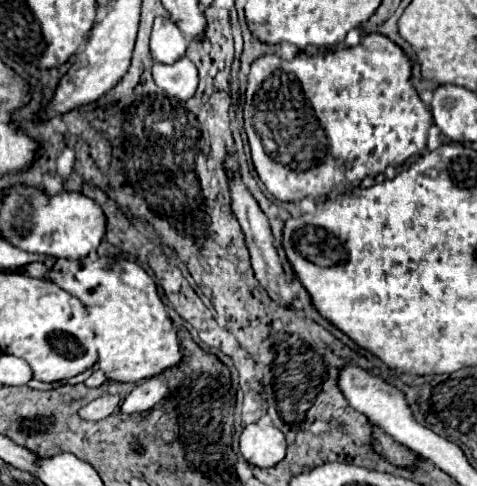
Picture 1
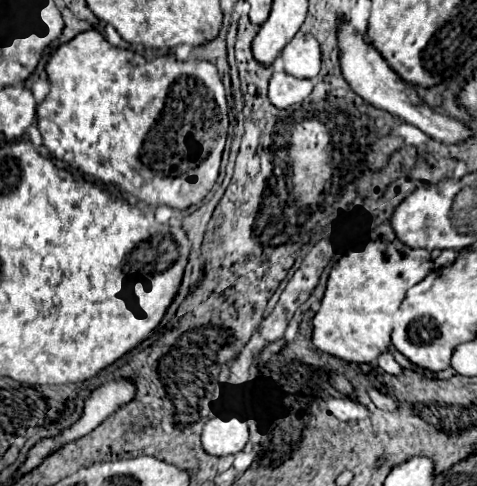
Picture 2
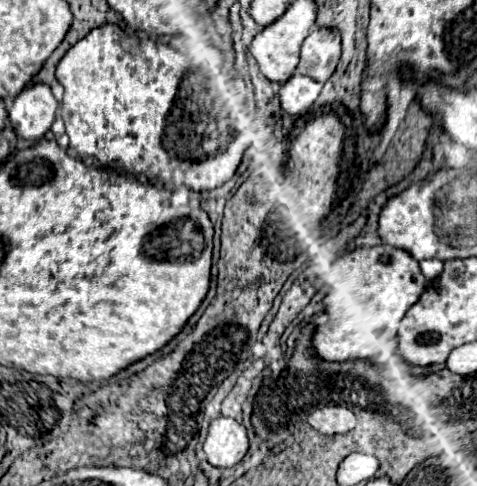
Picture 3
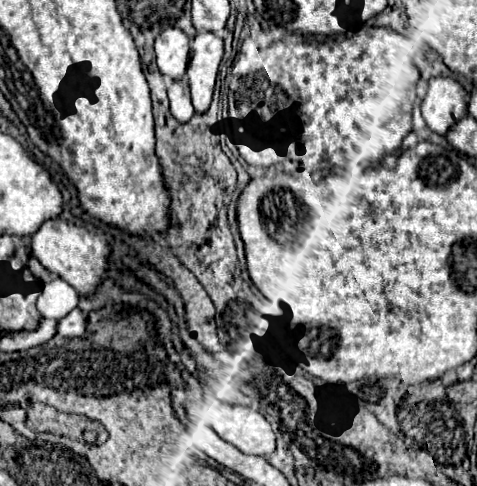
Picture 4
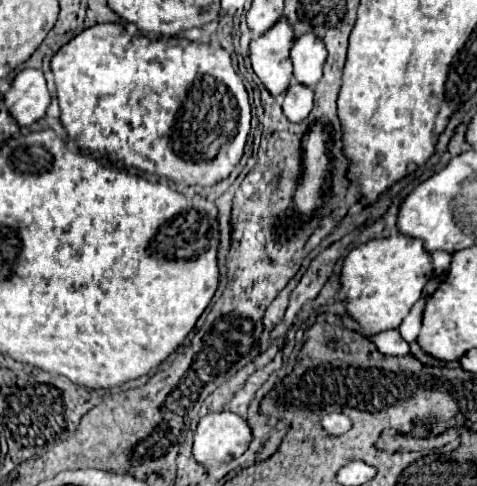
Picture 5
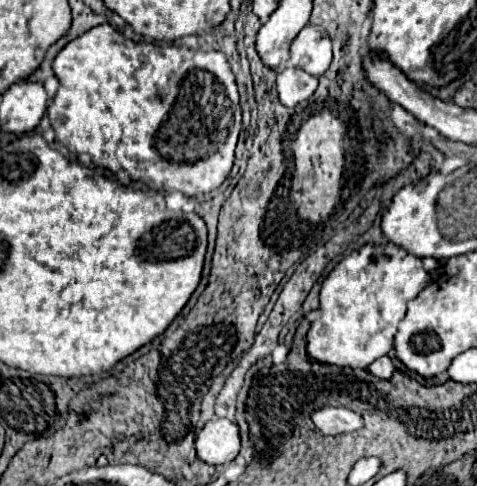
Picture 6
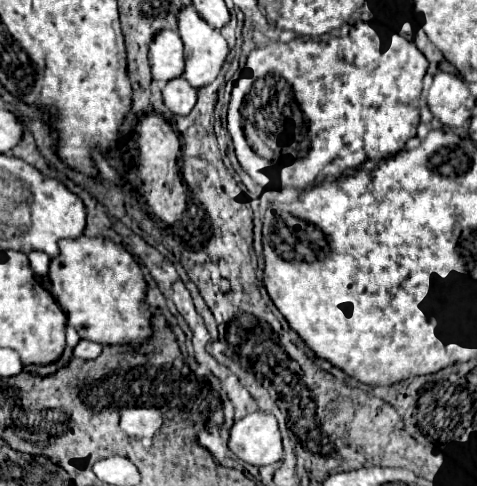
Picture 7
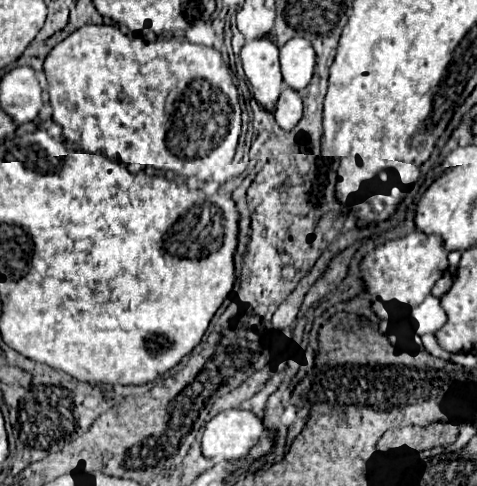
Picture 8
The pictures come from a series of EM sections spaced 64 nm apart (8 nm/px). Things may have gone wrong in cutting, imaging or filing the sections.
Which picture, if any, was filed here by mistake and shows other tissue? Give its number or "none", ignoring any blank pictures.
none

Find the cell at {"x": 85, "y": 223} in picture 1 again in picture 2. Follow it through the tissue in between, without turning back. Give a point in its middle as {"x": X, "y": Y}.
{"x": 424, "y": 220}

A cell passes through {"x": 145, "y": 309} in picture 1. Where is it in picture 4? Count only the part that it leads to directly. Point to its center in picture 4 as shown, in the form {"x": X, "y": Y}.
{"x": 70, "y": 252}

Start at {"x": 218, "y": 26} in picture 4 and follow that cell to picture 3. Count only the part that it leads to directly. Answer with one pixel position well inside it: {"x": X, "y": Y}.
{"x": 272, "y": 5}

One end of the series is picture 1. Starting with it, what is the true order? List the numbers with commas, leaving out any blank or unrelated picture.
1, 2, 6, 3, 7, 5, 8, 4

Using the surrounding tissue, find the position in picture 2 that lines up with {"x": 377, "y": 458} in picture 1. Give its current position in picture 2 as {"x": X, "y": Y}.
{"x": 109, "y": 451}

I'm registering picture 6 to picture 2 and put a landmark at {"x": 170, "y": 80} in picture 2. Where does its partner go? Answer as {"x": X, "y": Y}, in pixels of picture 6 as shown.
{"x": 179, "y": 73}

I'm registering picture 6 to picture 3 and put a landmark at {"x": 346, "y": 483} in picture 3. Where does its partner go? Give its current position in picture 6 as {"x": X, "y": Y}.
{"x": 351, "y": 485}

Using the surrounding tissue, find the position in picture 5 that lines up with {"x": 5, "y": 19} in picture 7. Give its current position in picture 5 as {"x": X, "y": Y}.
{"x": 471, "y": 19}

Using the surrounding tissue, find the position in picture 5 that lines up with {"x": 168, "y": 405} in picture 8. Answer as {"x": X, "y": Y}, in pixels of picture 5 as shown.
{"x": 159, "y": 406}

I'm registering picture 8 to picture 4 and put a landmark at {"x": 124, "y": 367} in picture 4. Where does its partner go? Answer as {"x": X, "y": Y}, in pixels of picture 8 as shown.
{"x": 361, "y": 379}

